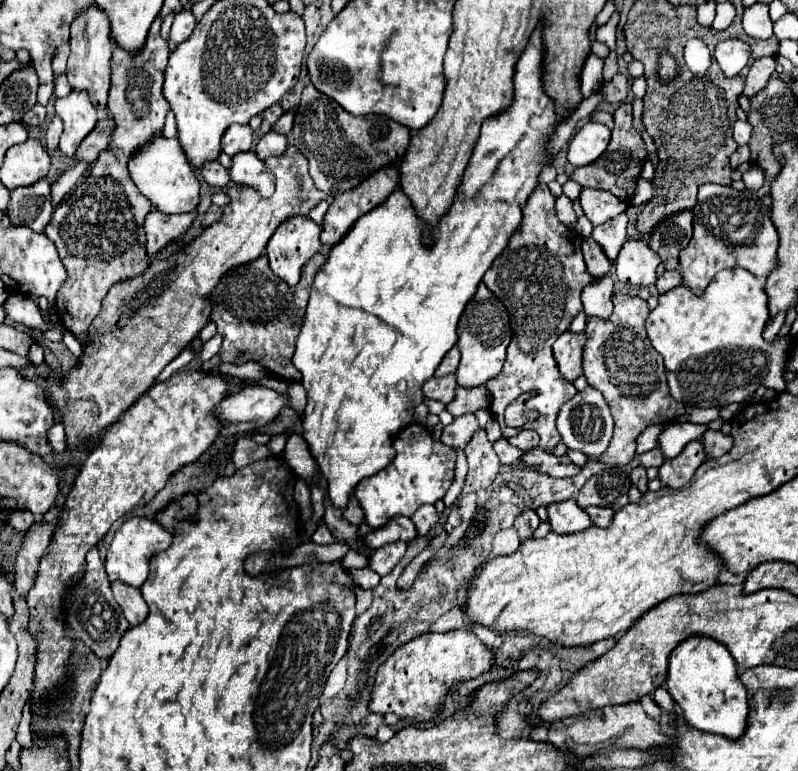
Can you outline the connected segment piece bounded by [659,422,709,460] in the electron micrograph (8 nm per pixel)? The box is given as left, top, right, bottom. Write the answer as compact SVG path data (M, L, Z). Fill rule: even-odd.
M687 422L687 424L673 424L671 428L667 428L663 432L663 436L659 436L659 442L661 442L661 452L665 456L665 460L669 458L675 458L687 442L691 440L701 440L701 436L709 430L707 424L693 424L693 422Z

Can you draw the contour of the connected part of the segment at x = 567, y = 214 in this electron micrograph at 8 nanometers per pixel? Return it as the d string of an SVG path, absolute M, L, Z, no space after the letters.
M567 196L557 198L557 218L561 220L561 224L565 224L569 228L575 228L575 224L577 224L577 216L575 216L571 200Z

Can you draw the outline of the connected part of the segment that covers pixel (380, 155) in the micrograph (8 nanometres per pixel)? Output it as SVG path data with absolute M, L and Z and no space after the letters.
M307 84L301 94L295 126L289 134L289 142L309 158L309 172L315 180L315 186L331 192L331 196L357 186L377 168L401 160L409 146L409 138L407 126L377 114L353 116L335 100L319 92L313 84Z

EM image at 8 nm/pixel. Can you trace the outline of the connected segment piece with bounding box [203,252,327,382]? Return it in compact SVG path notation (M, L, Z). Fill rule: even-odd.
M267 254L259 256L251 264L243 264L231 270L213 290L213 312L211 320L217 324L217 332L223 336L223 348L213 360L205 362L203 368L215 368L219 362L243 364L249 360L261 362L271 374L299 382L301 372L293 366L291 358L295 352L295 342L305 318L305 308L309 300L309 290L319 266L327 260L327 254L315 254L303 268L301 280L297 286L289 286L273 274L269 268Z

